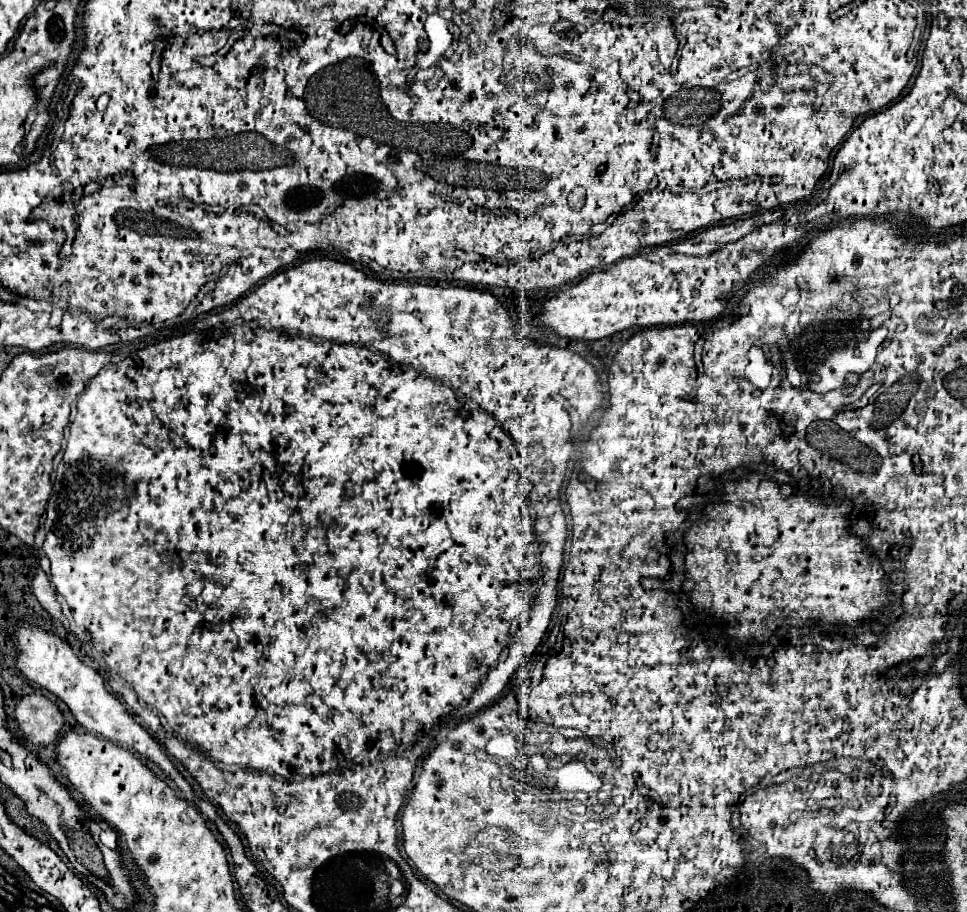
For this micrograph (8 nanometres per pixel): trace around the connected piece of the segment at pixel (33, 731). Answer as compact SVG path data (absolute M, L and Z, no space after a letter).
M28 694L16 706L16 722L28 744L52 744L64 726L62 712L42 694Z

